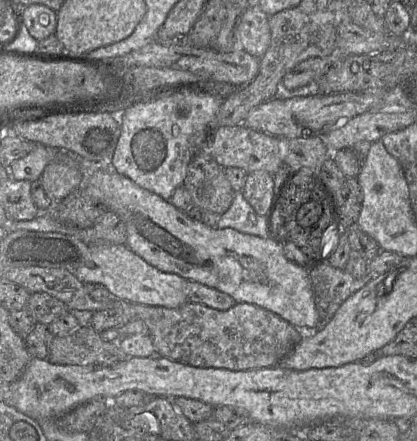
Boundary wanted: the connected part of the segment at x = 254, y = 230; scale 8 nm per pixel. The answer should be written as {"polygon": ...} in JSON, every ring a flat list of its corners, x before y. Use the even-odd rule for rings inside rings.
{"polygon":[[241,191,233,194,229,209,219,216,217,229,233,228,241,233,267,237,265,217,258,214]]}

